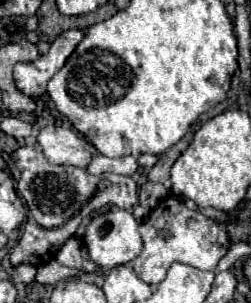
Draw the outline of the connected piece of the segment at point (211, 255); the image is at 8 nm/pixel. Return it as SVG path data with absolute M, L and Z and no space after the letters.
M178 197L164 199L142 223L140 235L144 241L142 253L134 259L134 273L148 285L158 285L172 263L192 265L202 271L216 269L218 261L226 255L230 239L226 227L204 217L198 211L190 211Z

